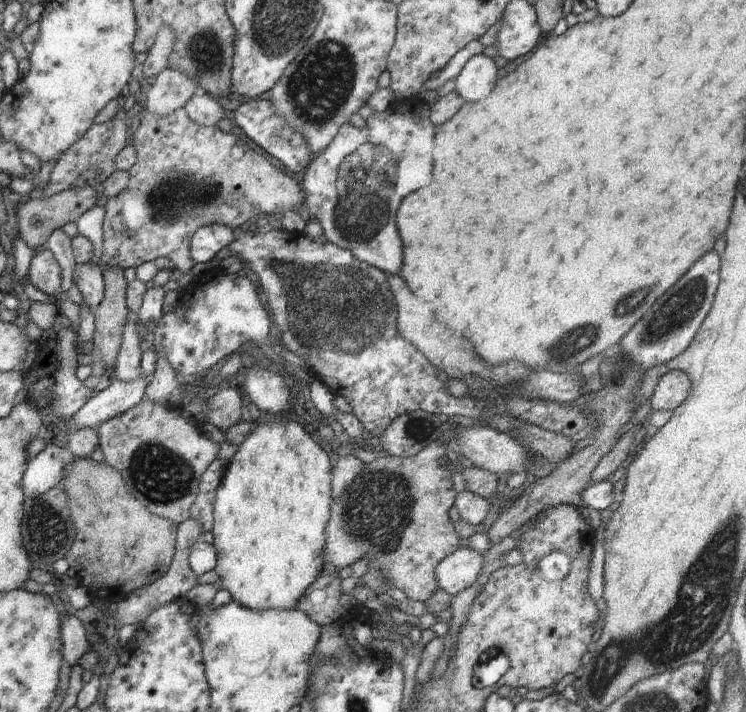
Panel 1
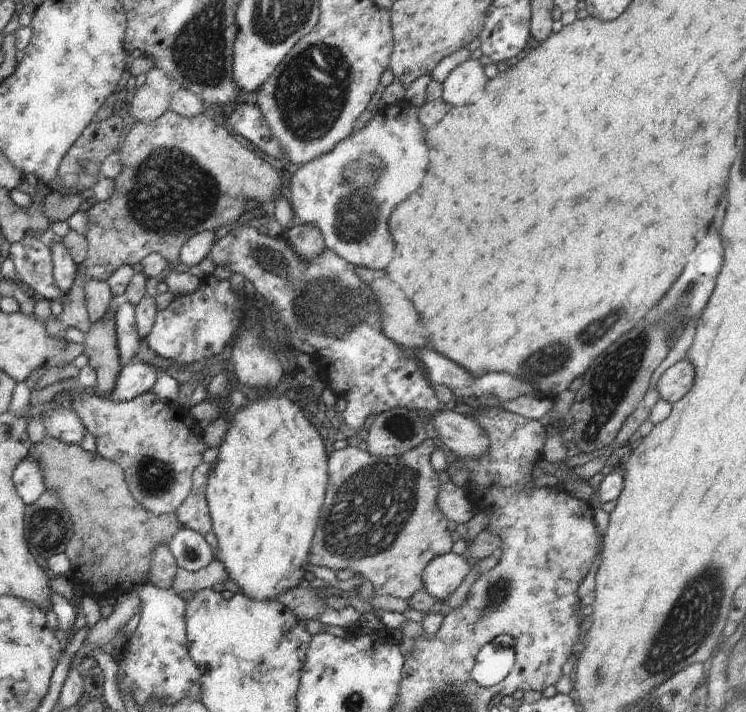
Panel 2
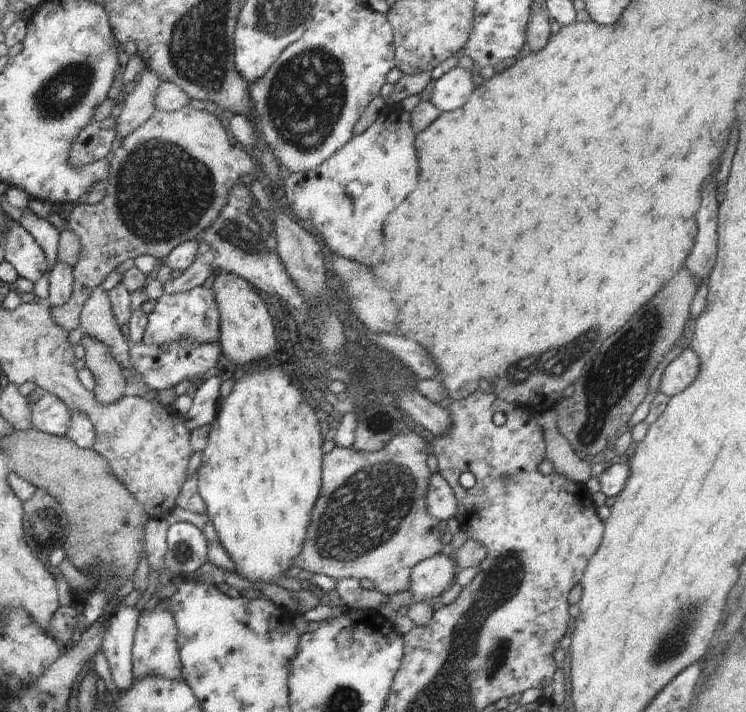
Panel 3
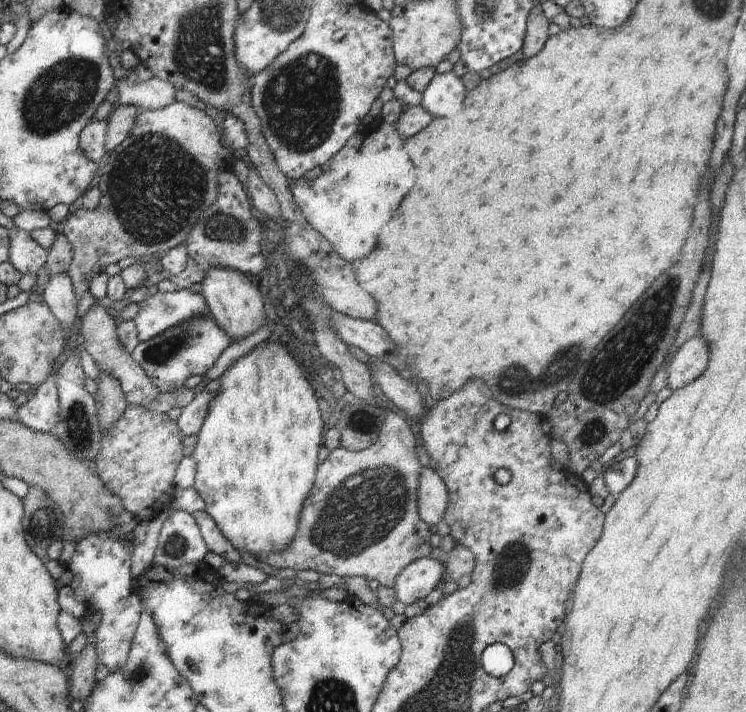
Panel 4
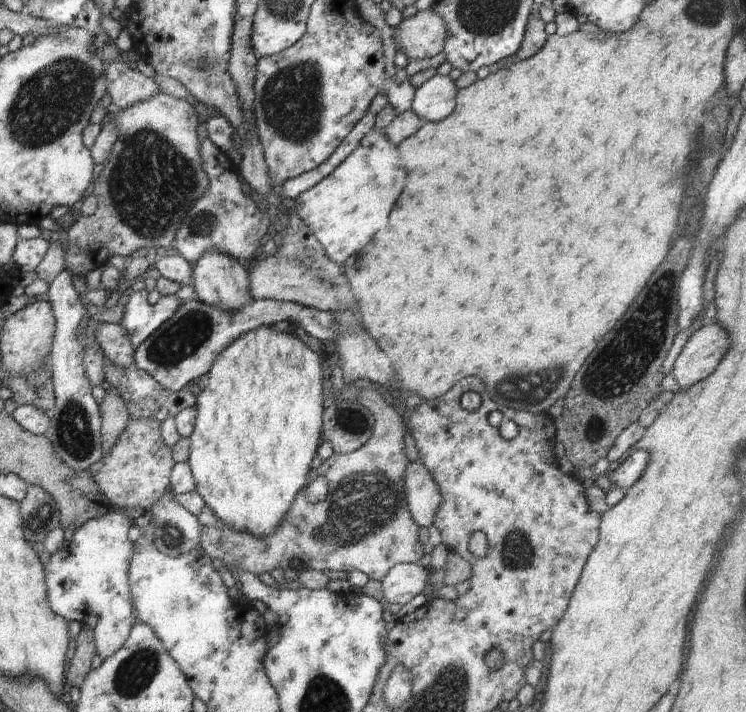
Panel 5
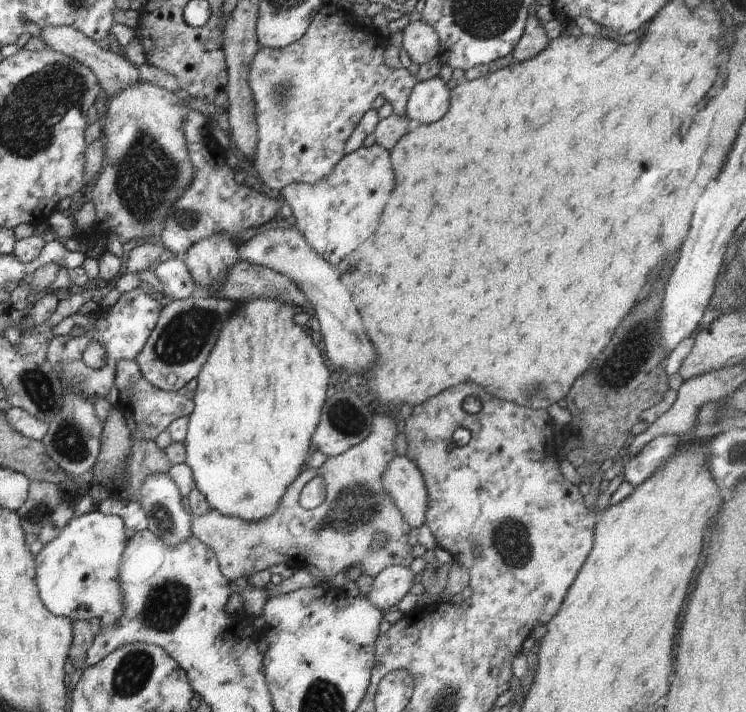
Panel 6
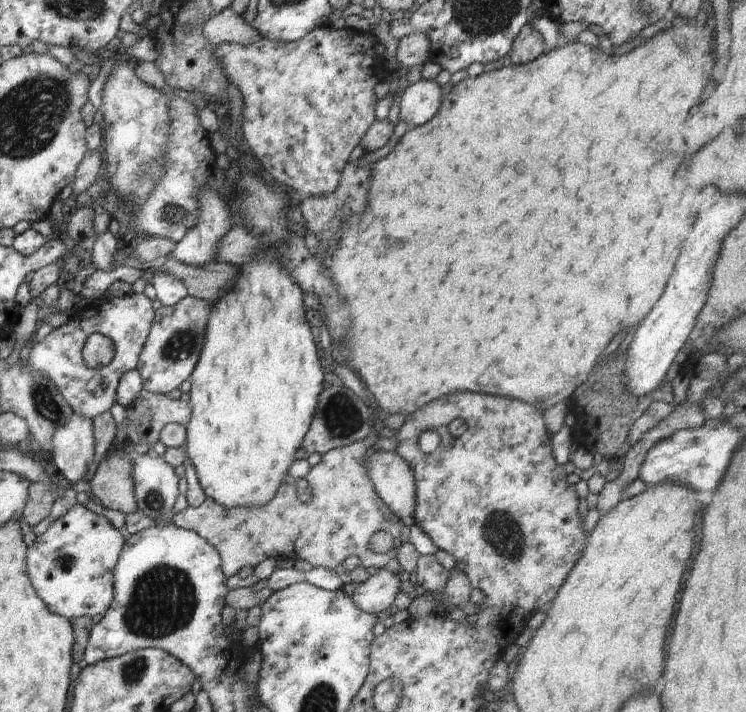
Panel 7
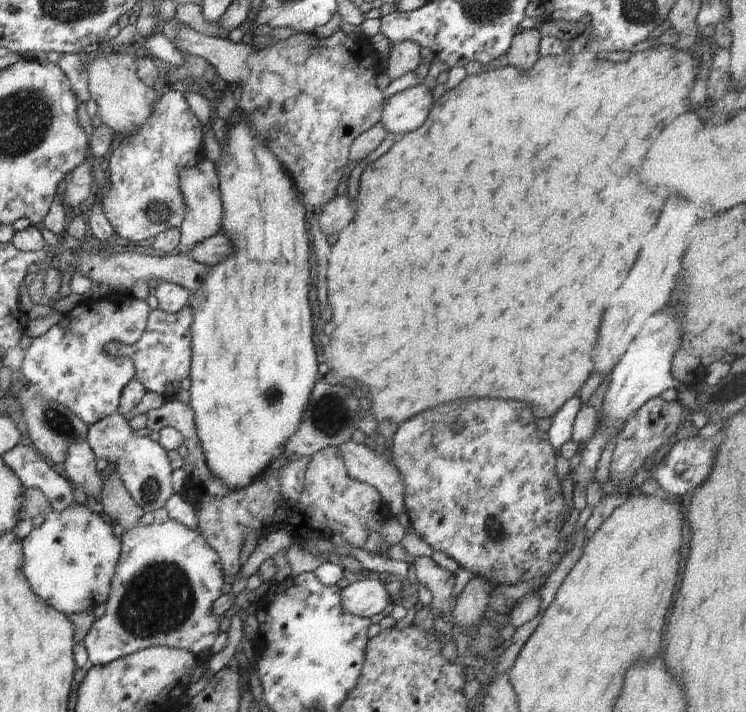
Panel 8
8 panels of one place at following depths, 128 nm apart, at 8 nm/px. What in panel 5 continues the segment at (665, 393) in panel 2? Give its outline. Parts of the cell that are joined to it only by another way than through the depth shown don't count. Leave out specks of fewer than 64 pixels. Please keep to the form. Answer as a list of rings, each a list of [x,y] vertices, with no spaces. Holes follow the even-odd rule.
[[[712,322],[694,332],[674,362],[672,376],[681,389],[688,389],[711,376],[722,356],[730,350],[730,336],[722,324]]]

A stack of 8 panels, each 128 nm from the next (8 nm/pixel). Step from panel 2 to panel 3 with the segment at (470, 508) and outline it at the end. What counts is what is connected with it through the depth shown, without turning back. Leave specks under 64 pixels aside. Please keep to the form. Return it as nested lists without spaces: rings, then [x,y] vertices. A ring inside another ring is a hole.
[[[440,473],[431,474],[425,503],[429,515],[440,522],[454,518],[458,512],[454,491]]]

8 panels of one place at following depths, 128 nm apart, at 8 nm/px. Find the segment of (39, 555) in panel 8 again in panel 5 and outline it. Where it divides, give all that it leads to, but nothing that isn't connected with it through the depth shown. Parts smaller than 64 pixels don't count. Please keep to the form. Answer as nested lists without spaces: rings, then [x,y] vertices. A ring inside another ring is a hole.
[[[116,510],[104,516],[86,520],[78,527],[70,543],[62,544],[60,550],[50,554],[51,558],[44,567],[44,582],[46,582],[46,600],[54,614],[68,621],[79,621],[85,623],[84,618],[88,614],[98,616],[99,629],[97,630],[96,651],[106,660],[118,648],[124,645],[134,626],[134,604],[128,584],[128,566],[130,558],[134,554],[133,543],[128,538],[131,528],[130,520]]]

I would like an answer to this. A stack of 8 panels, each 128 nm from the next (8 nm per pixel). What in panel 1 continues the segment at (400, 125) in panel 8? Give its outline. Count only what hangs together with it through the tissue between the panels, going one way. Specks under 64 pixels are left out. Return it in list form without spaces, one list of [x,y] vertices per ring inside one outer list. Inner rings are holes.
[[[476,55],[470,58],[456,76],[454,92],[464,102],[478,102],[486,98],[498,82],[498,68],[493,58]]]

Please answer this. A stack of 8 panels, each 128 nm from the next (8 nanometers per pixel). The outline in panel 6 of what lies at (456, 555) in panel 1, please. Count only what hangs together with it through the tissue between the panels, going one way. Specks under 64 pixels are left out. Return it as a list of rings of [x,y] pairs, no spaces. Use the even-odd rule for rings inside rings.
[[[401,565],[390,566],[374,577],[367,599],[380,611],[388,611],[410,593],[418,580],[419,575],[414,569]]]

